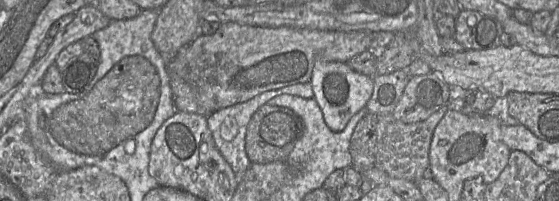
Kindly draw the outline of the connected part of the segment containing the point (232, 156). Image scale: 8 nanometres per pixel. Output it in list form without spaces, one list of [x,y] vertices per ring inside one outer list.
[[[310,82],[298,83],[295,85],[282,87],[280,89],[266,91],[246,102],[220,109],[207,116],[207,124],[212,132],[215,145],[224,159],[231,166],[238,183],[242,180],[246,170],[251,164],[245,150],[246,131],[251,117],[262,105],[267,104],[270,99],[283,94],[299,96],[302,98],[314,97],[314,92]]]

